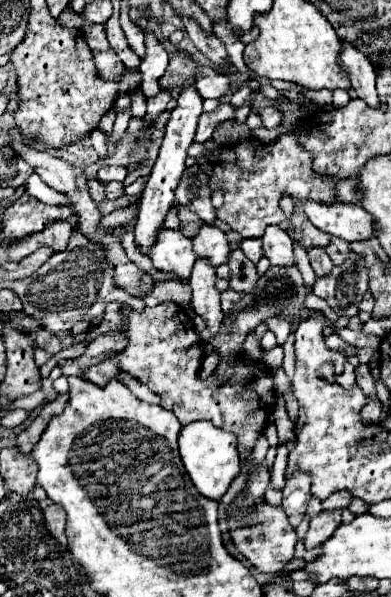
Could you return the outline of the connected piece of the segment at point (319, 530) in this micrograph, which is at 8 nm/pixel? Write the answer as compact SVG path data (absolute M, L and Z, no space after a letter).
M332 509L332 511L322 511L316 517L310 519L310 527L308 533L304 537L306 549L316 547L318 543L322 543L338 525L340 525L340 517L342 517L342 509Z

